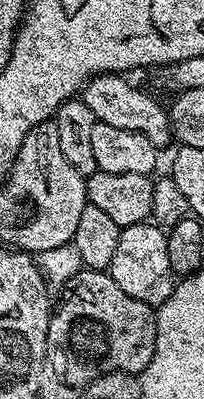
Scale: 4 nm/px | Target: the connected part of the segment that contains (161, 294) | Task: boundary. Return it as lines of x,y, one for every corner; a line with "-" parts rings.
152,221
136,223
122,227
119,233
119,245
111,256
108,275
135,301
143,301
151,308
162,307
171,297
175,286
175,276
171,269
171,260
167,258
167,234

